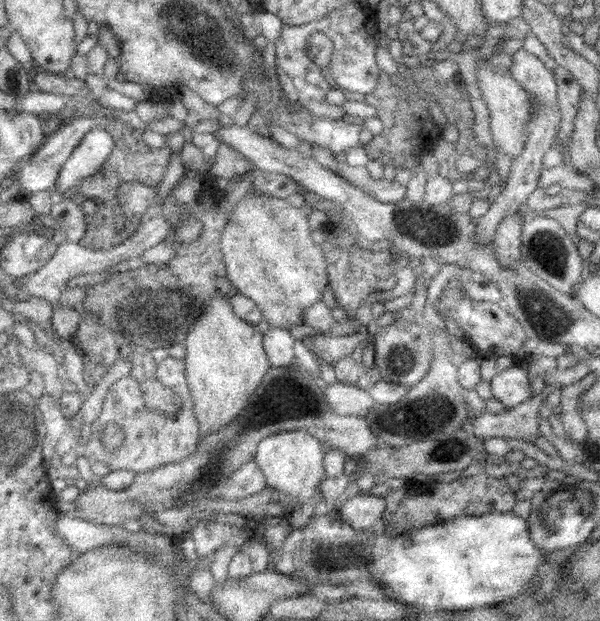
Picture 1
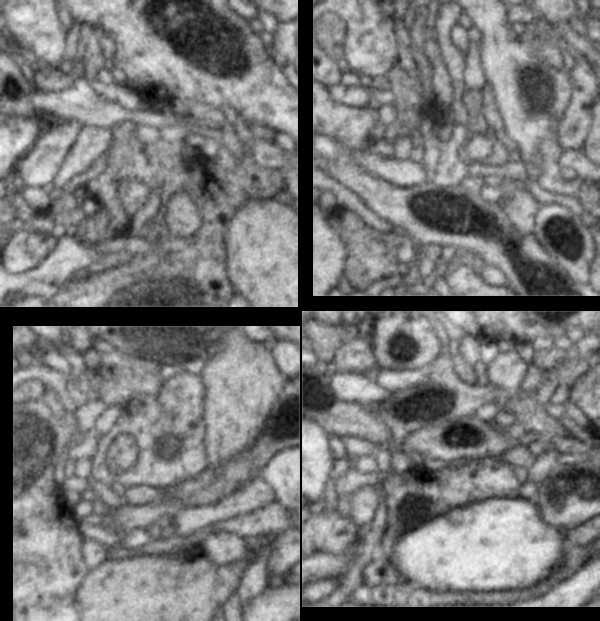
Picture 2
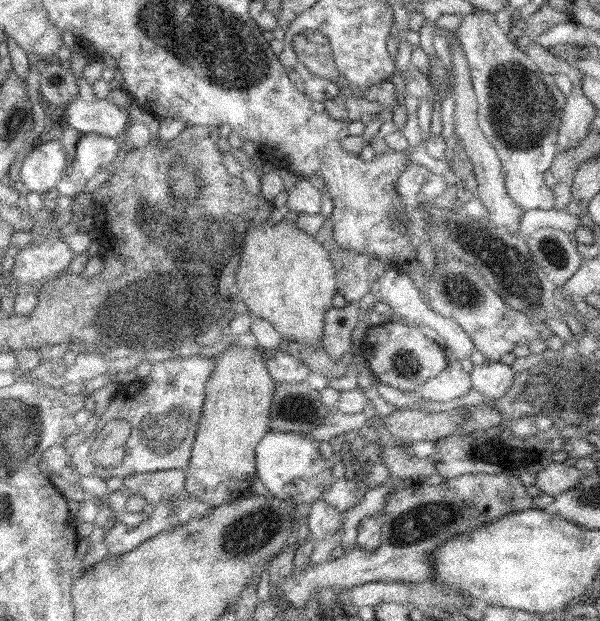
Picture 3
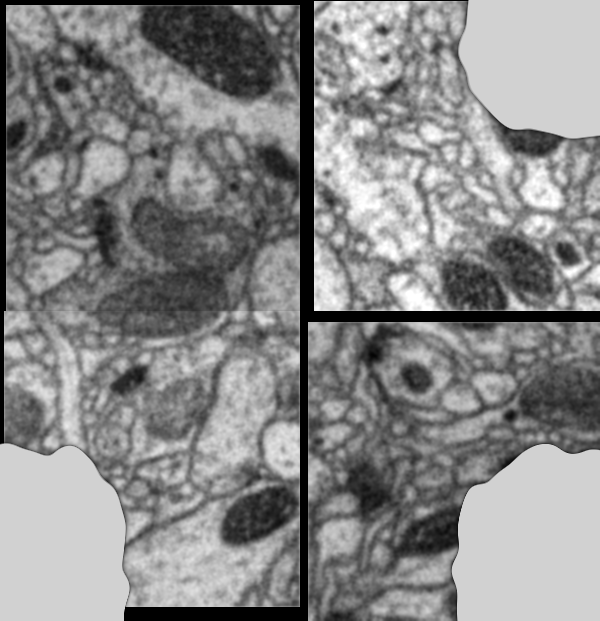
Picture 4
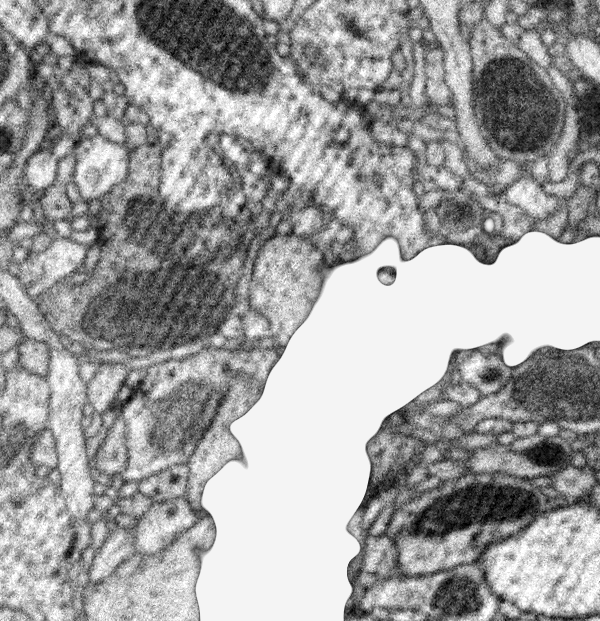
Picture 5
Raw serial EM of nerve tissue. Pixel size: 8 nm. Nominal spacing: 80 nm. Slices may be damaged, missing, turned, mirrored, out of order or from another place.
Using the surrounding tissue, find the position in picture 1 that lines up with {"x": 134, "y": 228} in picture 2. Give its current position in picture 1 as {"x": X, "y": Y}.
{"x": 137, "y": 232}

